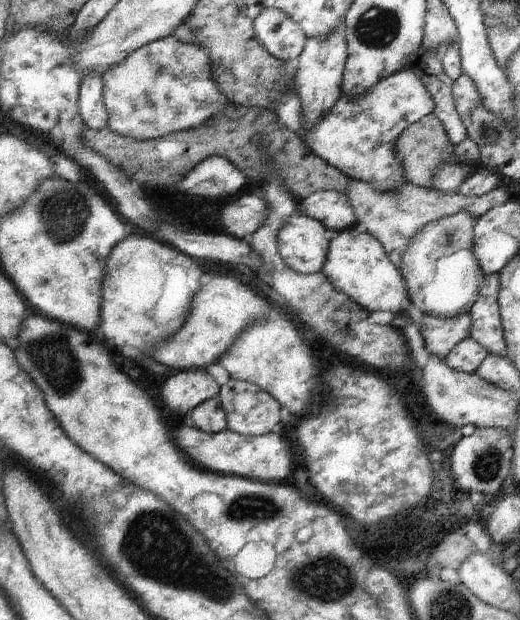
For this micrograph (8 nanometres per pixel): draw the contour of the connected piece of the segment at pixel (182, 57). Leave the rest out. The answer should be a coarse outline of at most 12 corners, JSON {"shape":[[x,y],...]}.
{"shape":[[172,35],[102,75],[108,126],[137,141],[231,105],[203,48]]}

